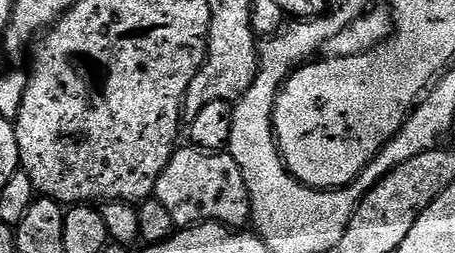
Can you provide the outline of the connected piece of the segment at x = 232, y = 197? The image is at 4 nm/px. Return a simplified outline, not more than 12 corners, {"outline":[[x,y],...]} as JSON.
{"outline":[[180,146],[155,186],[176,228],[251,223],[229,153]]}

